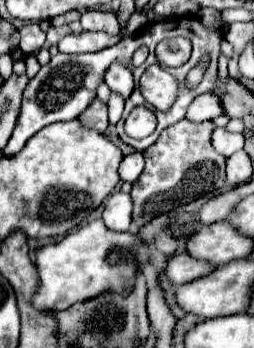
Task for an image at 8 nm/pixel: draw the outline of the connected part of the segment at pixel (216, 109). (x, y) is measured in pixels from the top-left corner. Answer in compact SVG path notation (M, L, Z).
M203 93L203 95L199 95L199 97L189 105L185 119L193 121L193 123L199 123L199 121L213 119L213 117L217 117L217 115L223 115L219 97L215 97L213 93Z

